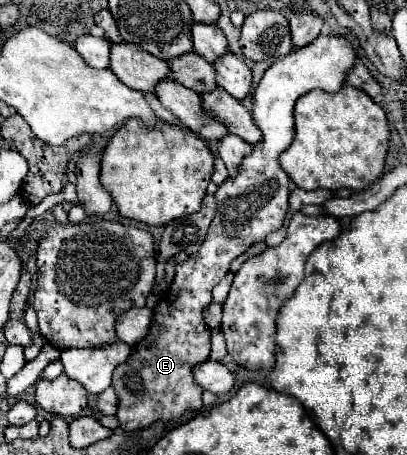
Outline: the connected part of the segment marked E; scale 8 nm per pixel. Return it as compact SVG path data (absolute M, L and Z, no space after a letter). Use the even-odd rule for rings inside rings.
M319 35L311 45L305 45L303 49L293 49L289 55L277 59L263 75L261 83L257 85L257 91L253 95L253 119L257 123L257 127L263 133L263 141L259 145L253 147L253 153L247 155L239 167L239 173L235 179L225 181L223 185L219 185L215 199L217 199L217 215L209 225L209 233L203 241L203 245L199 247L199 251L195 255L191 255L187 261L177 263L175 267L175 279L173 285L169 289L169 293L161 295L159 307L155 309L155 317L151 323L151 329L147 333L147 337L143 341L139 341L135 345L135 353L129 357L129 361L125 365L119 365L115 369L113 375L113 387L119 395L119 409L117 409L117 417L123 429L133 431L133 429L143 429L153 425L155 421L171 421L181 417L187 409L201 409L203 401L201 401L201 393L203 389L193 381L191 369L197 363L203 363L209 359L209 347L211 347L211 339L209 339L209 329L203 321L203 309L211 303L211 289L227 275L229 265L235 257L239 257L245 249L249 249L253 243L263 241L271 231L279 229L285 221L287 215L287 197L289 197L289 175L283 171L281 163L279 163L279 155L291 145L293 141L293 133L295 133L295 125L293 125L293 107L295 101L313 91L313 89L323 89L327 93L335 93L345 85L345 77L347 71L353 67L353 63L357 61L357 51L351 45L351 41L347 37L339 37L339 35ZM131 375L139 375L143 389L141 391L133 391L127 387L127 377Z

